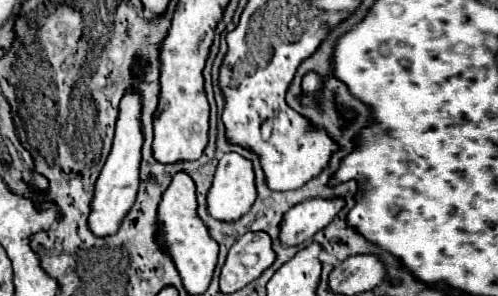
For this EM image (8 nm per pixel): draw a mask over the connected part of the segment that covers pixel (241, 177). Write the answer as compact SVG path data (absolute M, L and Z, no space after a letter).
M235 152L223 154L207 192L209 214L219 222L235 222L251 210L255 196L251 162Z

